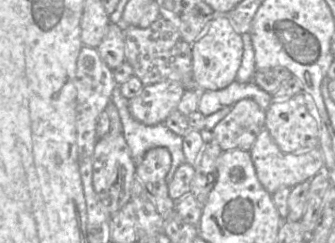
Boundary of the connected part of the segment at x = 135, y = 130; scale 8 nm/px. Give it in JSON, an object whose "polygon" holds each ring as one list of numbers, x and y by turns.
{"polygon":[[118,86,113,90,111,102,116,106,122,123,122,134,130,148,135,165,139,165,144,155,156,147,169,150,172,157,171,169,166,177,169,183,176,169,186,163,183,153,183,137,174,134,163,123,153,126,135,120,128,109,128,100,120,93]]}

